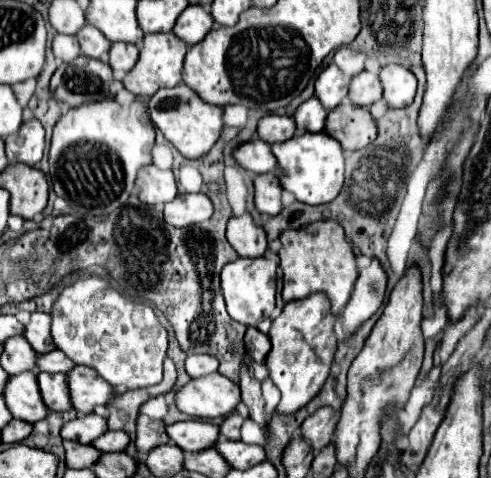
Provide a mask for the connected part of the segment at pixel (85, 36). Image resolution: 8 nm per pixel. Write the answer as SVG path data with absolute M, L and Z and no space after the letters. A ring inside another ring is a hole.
M84 25L84 27L76 33L76 39L78 39L78 43L80 43L82 55L92 57L92 59L106 59L110 41L104 39L104 35L102 35L96 27Z

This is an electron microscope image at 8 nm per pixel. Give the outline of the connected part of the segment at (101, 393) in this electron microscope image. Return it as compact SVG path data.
M74 367L68 373L68 385L72 391L72 405L82 413L92 413L96 405L108 405L114 397L114 387L90 367Z

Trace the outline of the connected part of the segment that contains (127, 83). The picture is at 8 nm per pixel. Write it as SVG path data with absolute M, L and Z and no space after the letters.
M170 31L170 33L150 33L144 35L142 47L140 47L140 57L132 71L122 79L124 87L134 93L138 99L146 101L150 99L160 87L176 87L182 81L182 65L184 65L184 55L188 47Z

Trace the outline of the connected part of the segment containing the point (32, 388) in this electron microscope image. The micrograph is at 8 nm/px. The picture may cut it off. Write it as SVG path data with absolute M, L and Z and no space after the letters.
M24 373L24 375L10 377L8 391L4 393L4 399L16 419L36 423L50 415L50 409L42 401L36 373L34 375Z

